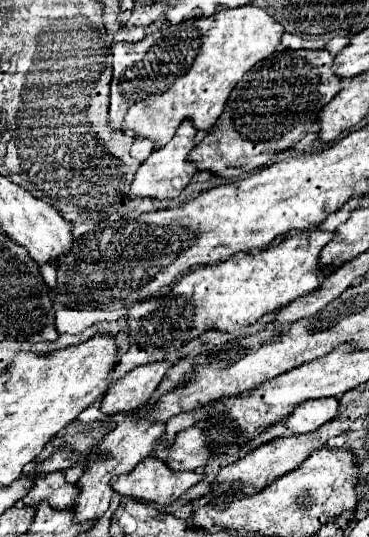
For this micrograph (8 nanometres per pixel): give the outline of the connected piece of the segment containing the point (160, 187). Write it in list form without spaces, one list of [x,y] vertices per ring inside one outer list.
[[[185,120],[185,122],[177,128],[173,140],[171,140],[165,148],[155,150],[155,152],[139,166],[139,170],[135,172],[135,178],[133,178],[133,184],[131,184],[131,190],[129,190],[127,196],[129,196],[129,198],[153,198],[153,200],[177,198],[177,196],[183,192],[183,188],[189,184],[191,176],[197,172],[197,170],[193,170],[193,166],[189,166],[189,162],[185,162],[189,150],[193,150],[193,146],[195,146],[195,134],[197,134],[197,130],[191,126],[189,120]]]

